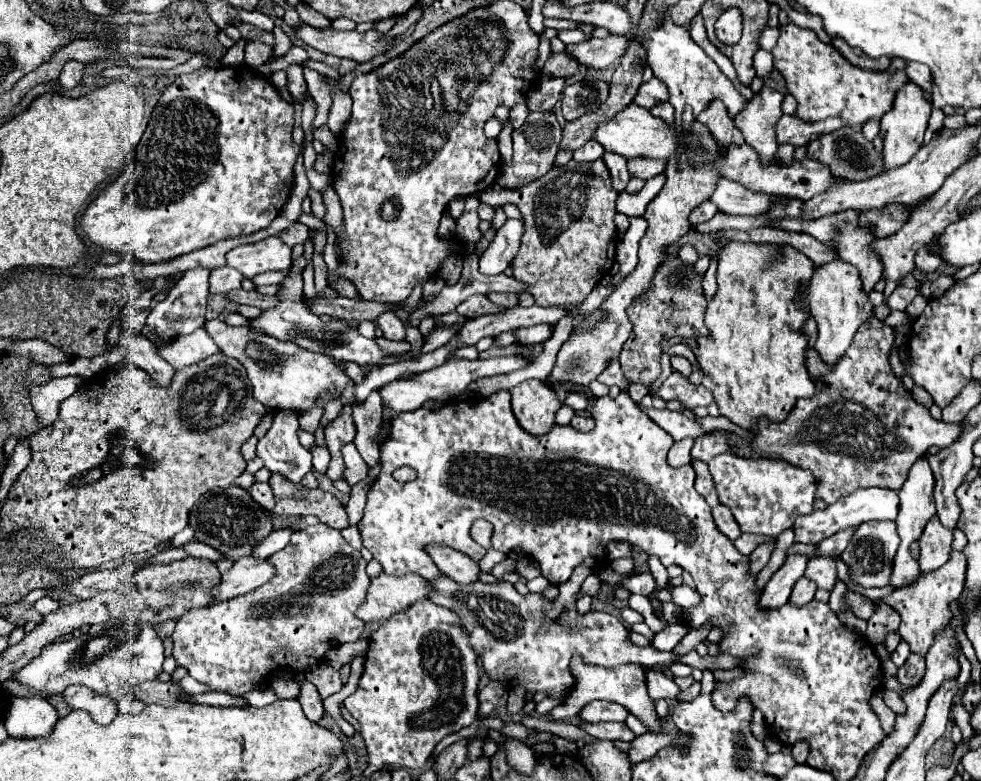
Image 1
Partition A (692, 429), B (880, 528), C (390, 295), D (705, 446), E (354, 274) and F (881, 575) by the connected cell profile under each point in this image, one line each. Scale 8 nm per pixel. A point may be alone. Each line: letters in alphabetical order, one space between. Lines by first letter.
A
B F
C E
D

